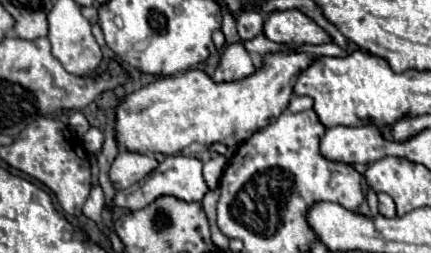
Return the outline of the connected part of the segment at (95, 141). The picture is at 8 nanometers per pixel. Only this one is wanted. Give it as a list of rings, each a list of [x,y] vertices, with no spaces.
[[[90,127],[83,137],[83,144],[87,153],[100,153],[103,147],[103,142],[104,133],[96,127]]]

